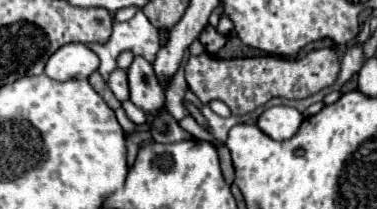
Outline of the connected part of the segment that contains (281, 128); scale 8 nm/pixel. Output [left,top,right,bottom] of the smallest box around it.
[257,105,303,141]

